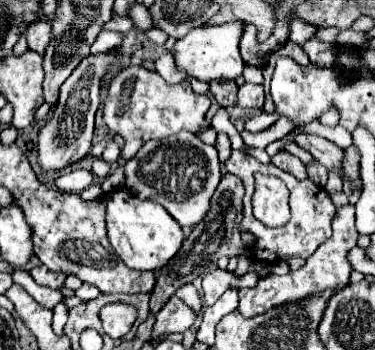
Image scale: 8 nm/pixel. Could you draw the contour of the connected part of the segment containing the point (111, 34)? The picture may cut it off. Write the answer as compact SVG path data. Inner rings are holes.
M102 30L90 48L89 55L106 52L115 46L118 46L122 41L122 35L119 32Z

